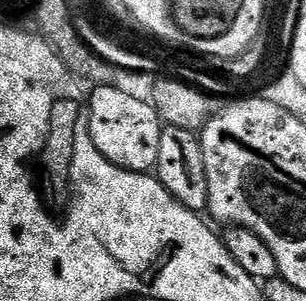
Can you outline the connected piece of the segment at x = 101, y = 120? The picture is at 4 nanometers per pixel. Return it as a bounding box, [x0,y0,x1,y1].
[87,85,165,172]

